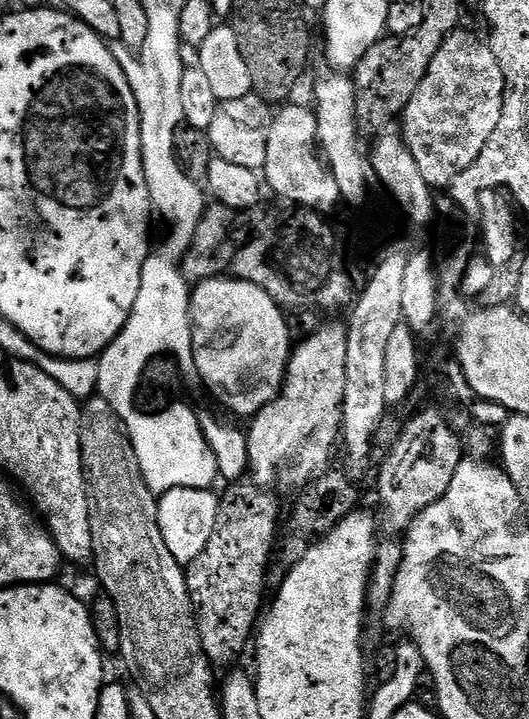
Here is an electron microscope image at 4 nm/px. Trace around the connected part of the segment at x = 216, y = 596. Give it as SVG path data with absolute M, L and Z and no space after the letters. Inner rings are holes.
M255 482L233 483L228 489L230 490L225 496L219 497L220 509L216 514L214 534L210 542L206 542L206 550L202 550L202 554L198 554L196 561L186 568L188 593L192 595L196 629L200 632L200 644L213 665L228 664L247 644L249 647L254 625L262 610L260 603L264 600L264 576L266 580L266 569L273 559L272 552L274 556L274 545L278 540L276 514L280 508L276 505L275 498L268 493L271 491L265 490Z

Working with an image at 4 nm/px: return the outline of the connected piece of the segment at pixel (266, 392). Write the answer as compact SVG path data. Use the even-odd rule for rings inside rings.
M211 276L199 281L190 295L193 332L194 362L203 383L216 391L216 396L236 416L251 418L266 407L280 394L284 384L284 374L288 370L288 357L294 347L294 339L288 333L285 313L270 298L262 287L252 282L226 276Z

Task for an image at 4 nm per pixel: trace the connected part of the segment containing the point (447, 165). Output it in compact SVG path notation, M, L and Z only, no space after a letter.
M454 31L442 42L438 54L434 54L434 62L430 62L430 70L426 70L426 78L422 78L402 113L404 145L414 158L418 174L436 190L447 189L451 181L482 154L494 126L498 126L504 105L504 75L498 58L494 58L483 39L464 31Z

